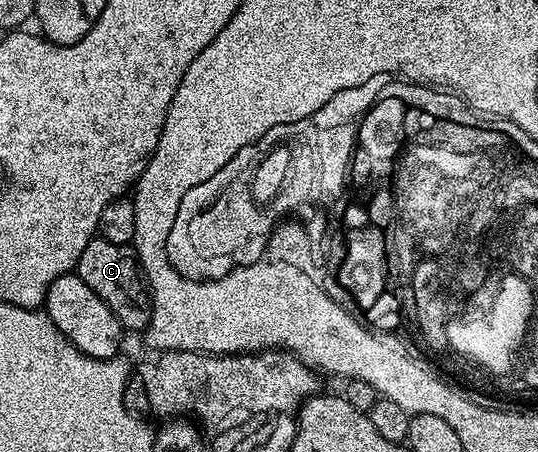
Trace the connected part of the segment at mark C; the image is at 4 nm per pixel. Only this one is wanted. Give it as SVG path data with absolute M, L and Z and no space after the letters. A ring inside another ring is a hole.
M93 237L82 249L82 257L76 263L75 274L79 275L106 305L118 317L121 328L143 332L148 322L152 320L153 297L149 291L149 284L145 278L143 267L137 259L135 250L123 243L111 243L99 237Z

